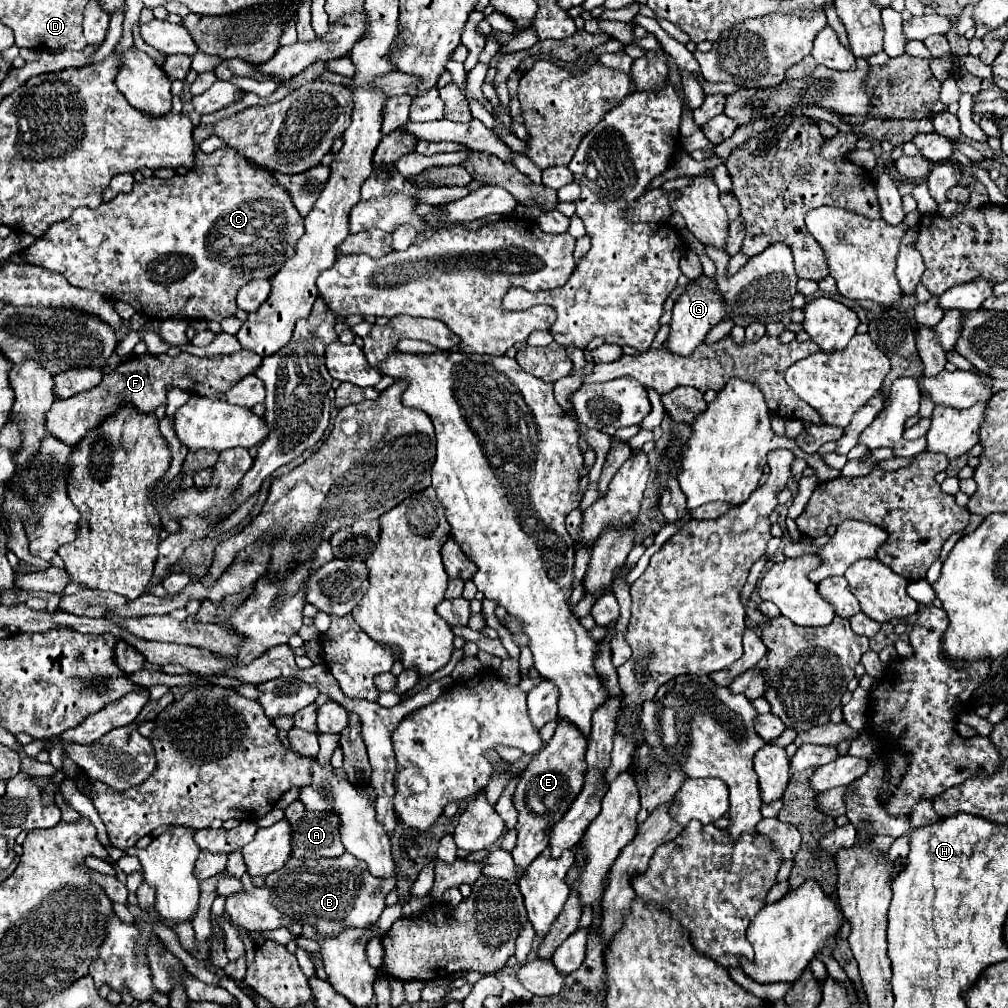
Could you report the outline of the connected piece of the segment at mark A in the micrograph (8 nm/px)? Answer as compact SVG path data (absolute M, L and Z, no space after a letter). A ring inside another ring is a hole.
M307 811L299 823L291 825L293 853L297 859L339 857L345 853L339 831L339 815L331 811Z

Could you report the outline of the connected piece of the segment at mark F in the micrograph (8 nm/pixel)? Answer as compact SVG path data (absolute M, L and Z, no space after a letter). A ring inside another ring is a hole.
M237 351L233 355L213 355L213 357L195 357L191 353L181 353L177 357L169 355L135 355L129 361L121 363L117 369L107 373L101 385L73 395L69 399L59 399L47 413L45 427L51 435L65 441L67 445L77 445L85 433L97 429L101 421L115 415L121 407L133 405L139 413L153 413L157 407L167 403L167 393L171 389L181 389L189 395L201 395L207 399L223 397L241 377L253 375L261 367L263 357L253 351Z

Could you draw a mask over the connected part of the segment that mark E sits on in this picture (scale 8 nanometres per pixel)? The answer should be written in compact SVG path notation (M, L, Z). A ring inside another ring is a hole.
M559 719L555 735L551 741L531 759L527 769L521 775L521 781L513 793L513 805L519 811L517 821L517 845L511 851L513 859L521 869L527 869L527 865L549 845L549 829L565 815L565 811L571 807L573 799L583 787L583 775L585 775L585 747L587 739L581 733L581 729L573 727L573 723Z

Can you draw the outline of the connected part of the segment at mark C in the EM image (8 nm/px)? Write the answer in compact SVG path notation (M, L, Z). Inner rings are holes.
M225 147L225 149L217 149L209 155L201 153L197 149L197 161L195 167L189 169L185 175L173 175L171 179L157 179L157 177L147 177L139 183L133 185L133 191L117 195L115 199L111 199L109 203L101 203L97 209L89 209L89 207L81 207L75 209L73 215L67 221L55 223L45 237L37 239L37 243L33 243L31 247L27 247L21 255L27 263L39 265L43 269L61 273L71 285L75 287L83 287L83 289L91 289L97 293L105 293L105 297L109 297L111 301L123 301L129 303L137 313L145 313L147 317L155 319L155 321L163 321L169 317L183 317L187 321L221 321L225 317L235 315L237 305L235 305L235 295L237 289L245 283L249 283L253 277L271 277L277 273L277 269L281 269L281 265L285 263L285 257L293 255L293 245L297 243L297 239L301 237L301 233L305 231L301 225L301 215L297 213L297 209L293 209L293 203L289 201L289 197L285 197L285 189L277 189L273 185L273 181L269 181L269 177L265 177L265 173L261 173L261 169L255 169L247 163L247 159L243 159L235 149Z

